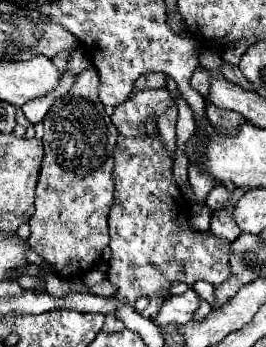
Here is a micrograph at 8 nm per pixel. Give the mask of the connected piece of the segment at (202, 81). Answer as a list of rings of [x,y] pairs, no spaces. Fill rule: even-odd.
[[[200,67],[200,69],[196,69],[196,73],[192,75],[192,79],[190,79],[190,83],[192,83],[192,87],[202,95],[202,97],[208,97],[208,91],[210,91],[210,81],[208,81],[208,71],[204,69],[204,67]]]

